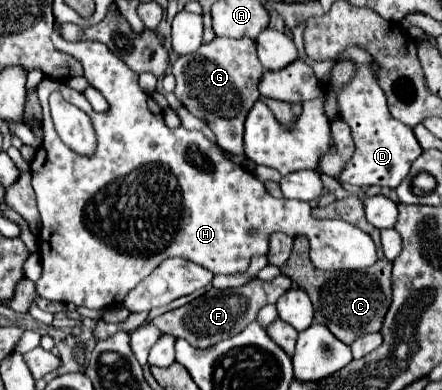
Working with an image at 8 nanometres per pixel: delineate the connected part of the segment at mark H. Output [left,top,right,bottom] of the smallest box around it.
[31,25,377,309]

